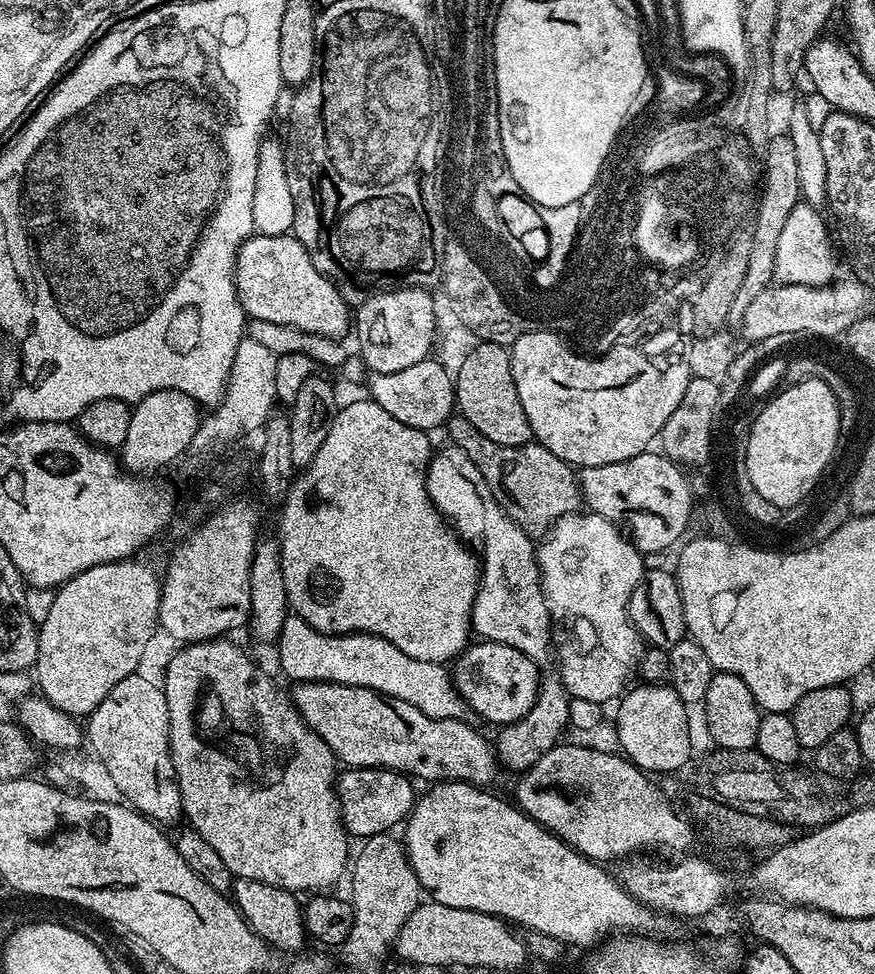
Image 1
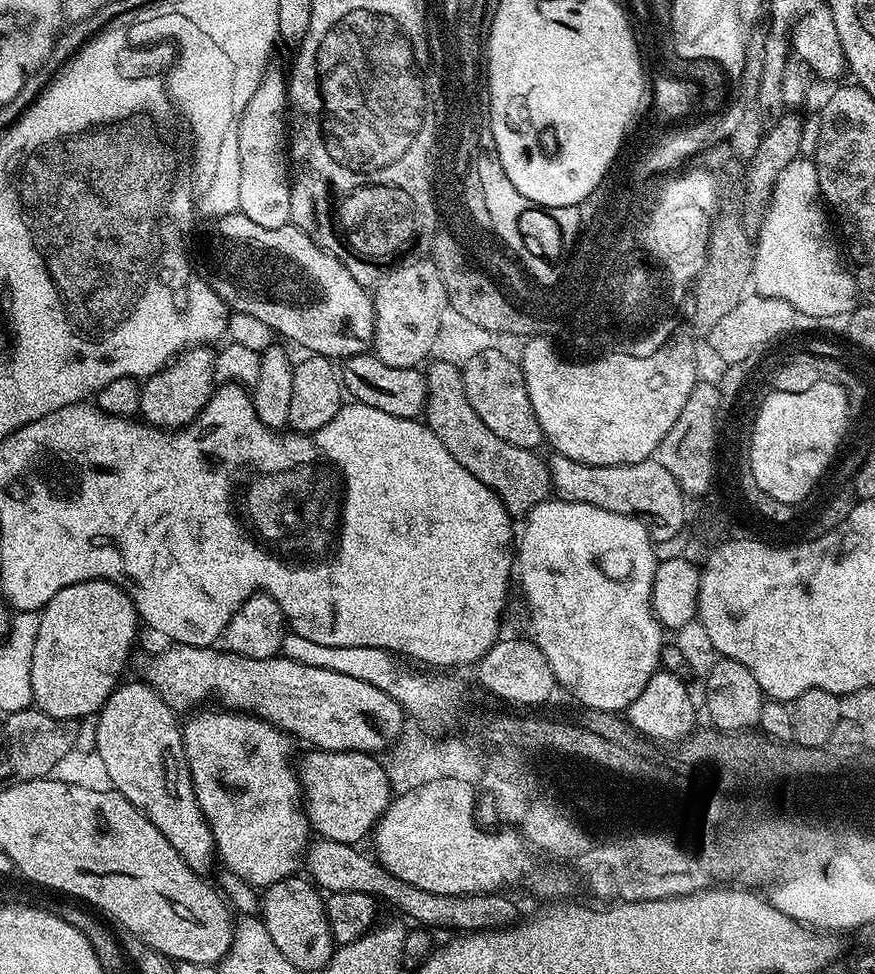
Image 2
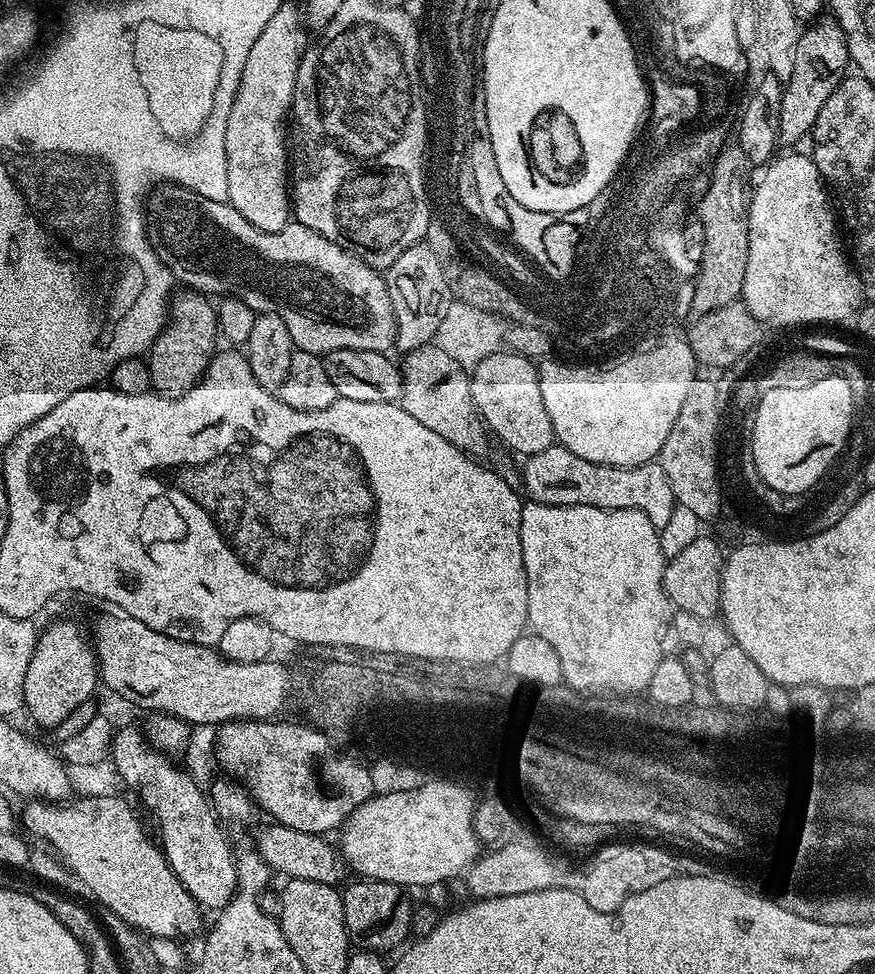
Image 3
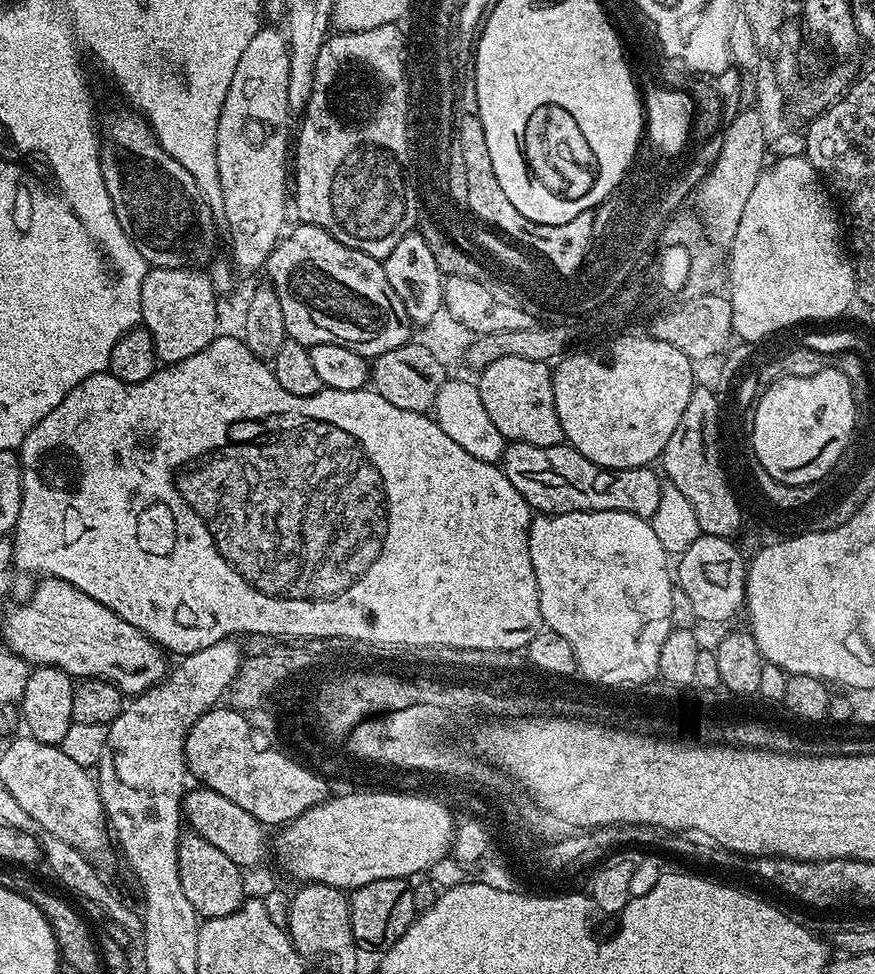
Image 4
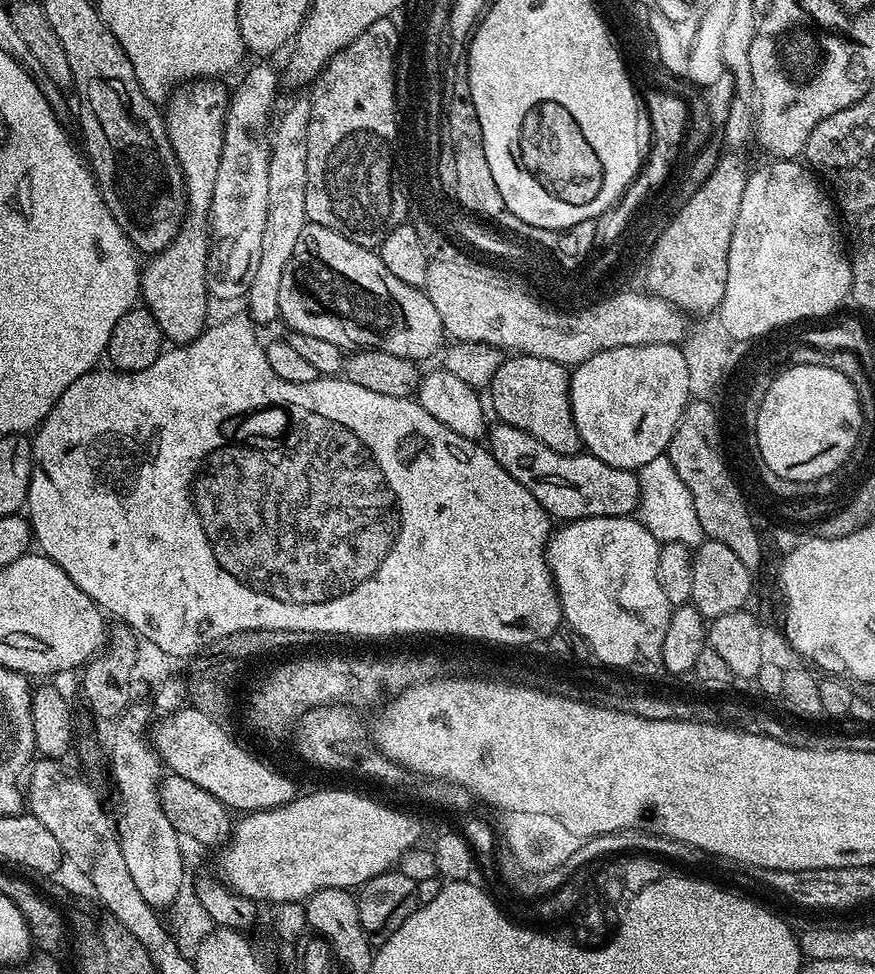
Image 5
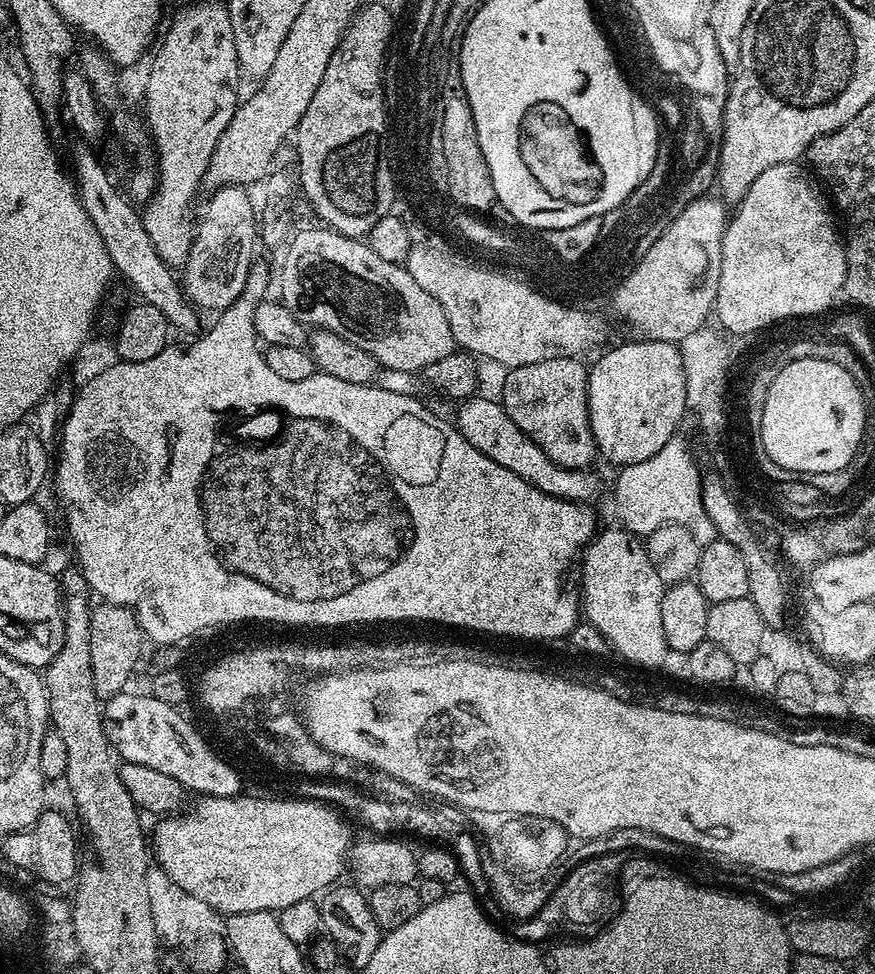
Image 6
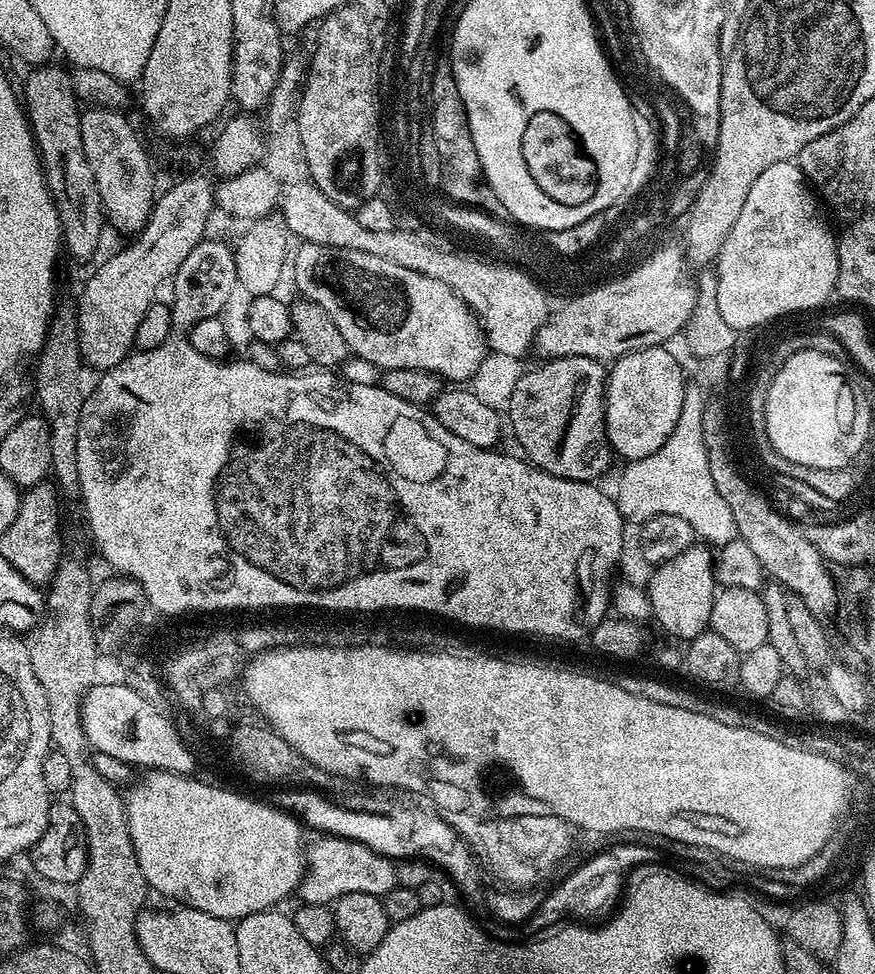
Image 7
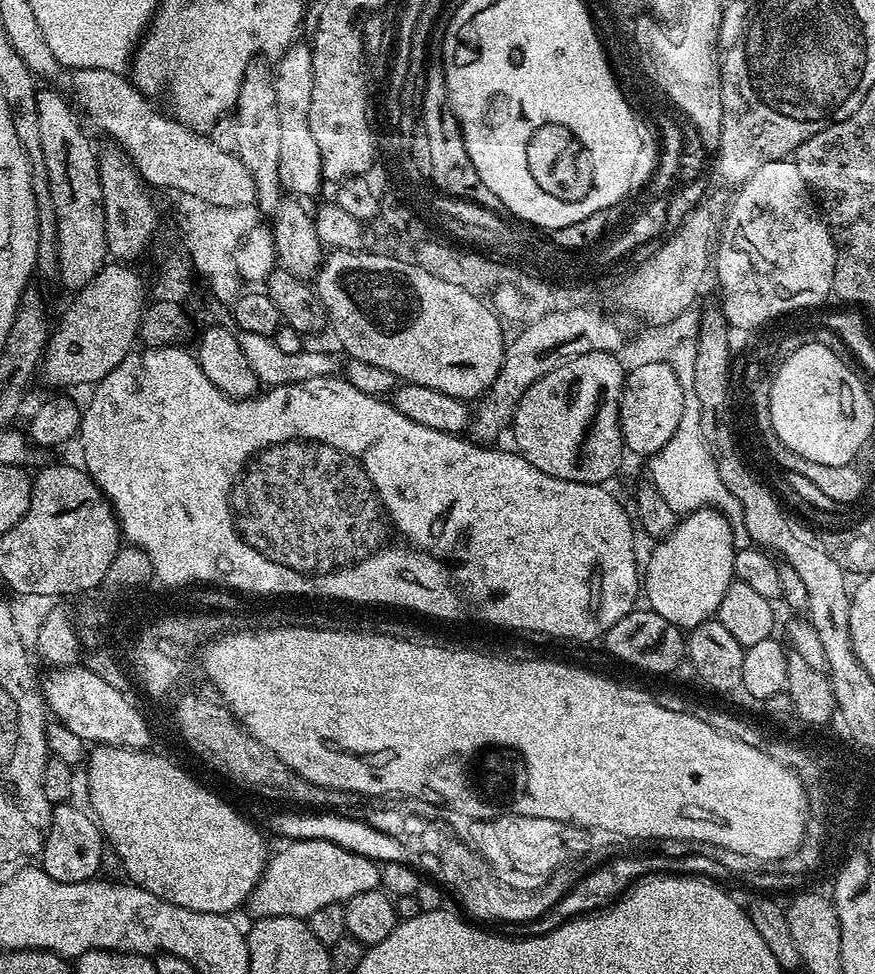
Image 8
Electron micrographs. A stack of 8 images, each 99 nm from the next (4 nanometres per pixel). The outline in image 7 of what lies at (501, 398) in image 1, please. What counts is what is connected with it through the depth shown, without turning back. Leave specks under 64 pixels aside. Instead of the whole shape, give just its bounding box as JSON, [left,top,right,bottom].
[506,356,614,481]

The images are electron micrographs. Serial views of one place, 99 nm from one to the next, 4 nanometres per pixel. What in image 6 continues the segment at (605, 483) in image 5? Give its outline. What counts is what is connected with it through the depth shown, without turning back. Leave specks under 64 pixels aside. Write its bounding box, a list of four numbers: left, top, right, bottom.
[454,395,600,502]

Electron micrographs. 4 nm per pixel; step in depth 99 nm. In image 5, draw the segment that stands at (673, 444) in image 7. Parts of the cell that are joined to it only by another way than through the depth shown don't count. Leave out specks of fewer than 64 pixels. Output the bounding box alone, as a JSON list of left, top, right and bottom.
[638,454,706,550]

